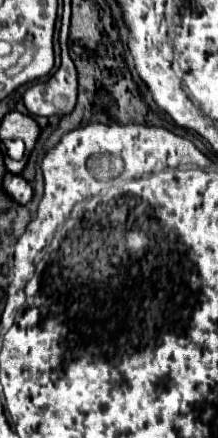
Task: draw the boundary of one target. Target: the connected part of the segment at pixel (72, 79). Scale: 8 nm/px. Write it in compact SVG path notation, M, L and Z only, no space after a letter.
M67 29L59 31L59 45L61 45L61 65L59 69L45 81L31 85L25 95L23 103L29 113L51 117L51 115L67 115L73 111L77 101L77 73L75 65L67 53Z

